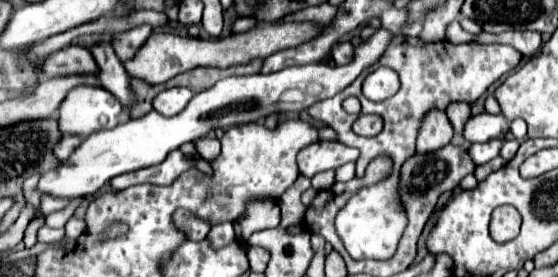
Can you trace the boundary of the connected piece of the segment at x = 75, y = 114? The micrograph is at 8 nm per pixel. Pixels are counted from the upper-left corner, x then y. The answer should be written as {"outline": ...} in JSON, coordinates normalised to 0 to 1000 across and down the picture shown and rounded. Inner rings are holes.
{"outline":[[[138,307],[106,386],[106,473],[113,487],[156,495],[177,466],[217,444],[220,386],[177,307]]]}

